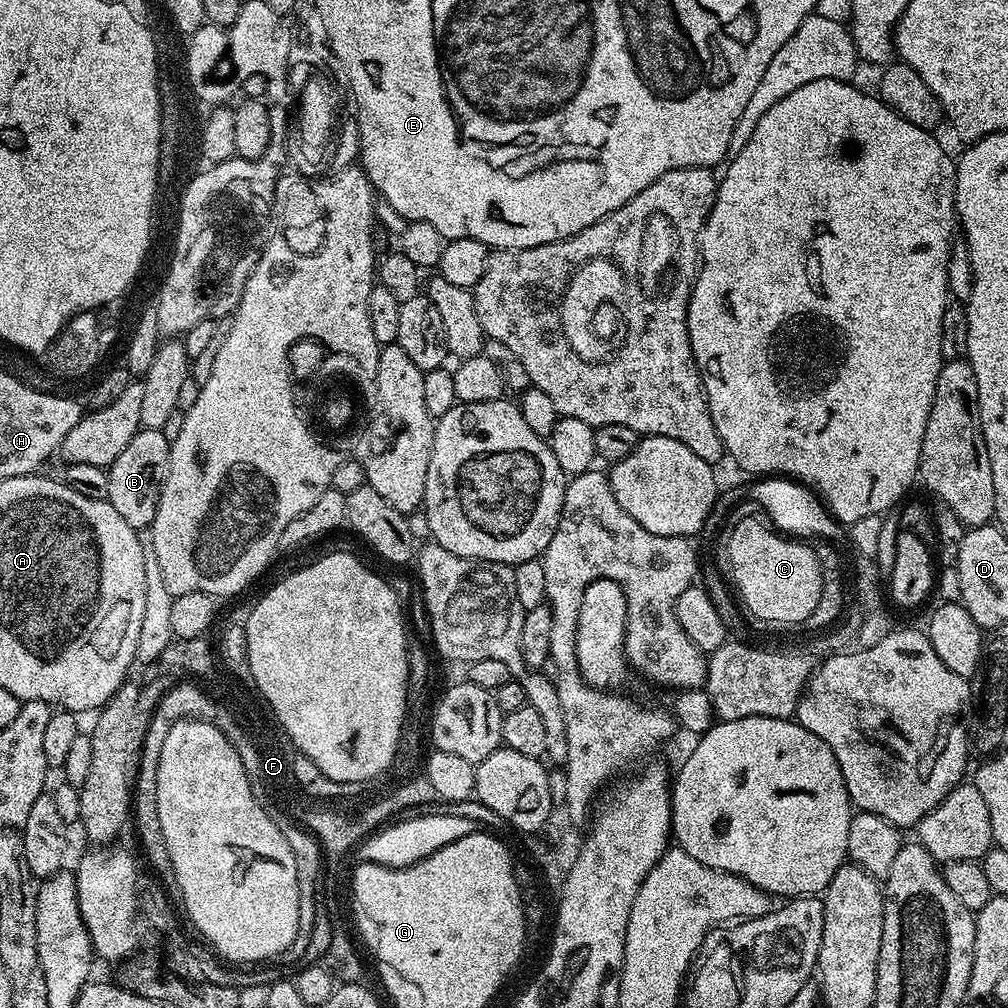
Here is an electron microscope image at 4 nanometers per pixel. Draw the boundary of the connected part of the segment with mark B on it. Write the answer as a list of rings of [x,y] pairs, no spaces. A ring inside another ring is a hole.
[[[141,427],[140,431],[130,438],[126,450],[114,458],[114,462],[108,467],[108,503],[126,518],[131,528],[144,530],[151,525],[156,507],[160,501],[160,486],[164,483],[164,474],[168,466],[168,449],[170,441],[166,434],[159,428]]]

